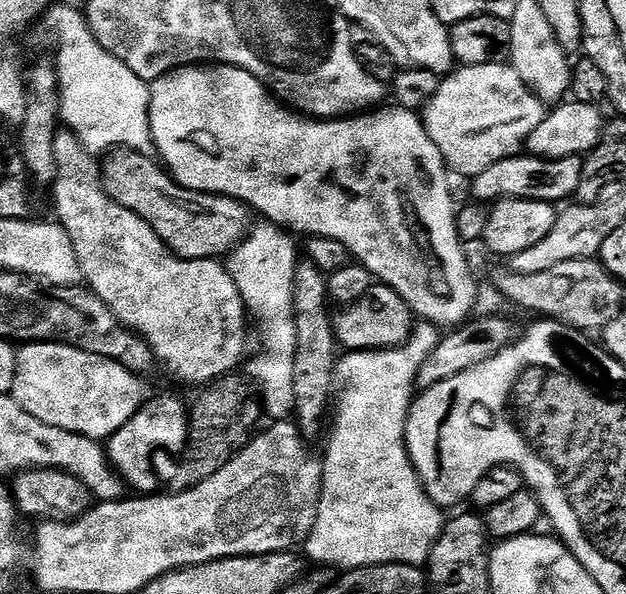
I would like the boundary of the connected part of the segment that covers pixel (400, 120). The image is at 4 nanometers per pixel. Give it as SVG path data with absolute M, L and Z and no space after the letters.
M212 62L204 66L176 68L149 84L149 125L153 135L153 147L160 163L177 183L196 192L214 192L217 196L242 200L256 215L257 212L261 215L258 217L264 218L270 224L279 224L290 233L305 232L306 237L326 236L341 242L349 251L350 257L355 258L356 263L365 267L380 283L395 290L395 294L403 298L403 302L407 302L414 317L436 324L438 329L453 330L474 315L478 305L479 284L478 281L473 281L473 272L469 269L469 260L465 257L465 248L456 230L457 212L455 205L453 206L453 192L449 189L450 173L435 142L431 142L422 117L406 108L385 107L381 106L364 114L354 114L348 118L302 118L272 95L269 89L264 88L254 76L247 74L247 70Z

